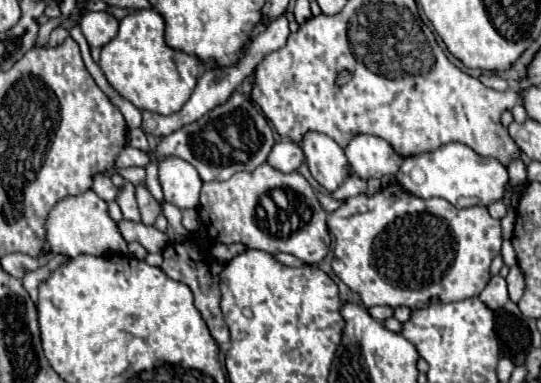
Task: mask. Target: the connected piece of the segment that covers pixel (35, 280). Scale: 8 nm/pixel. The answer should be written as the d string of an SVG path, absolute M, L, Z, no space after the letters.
M54 257L48 265L44 265L44 267L40 267L40 269L36 269L36 271L30 271L30 273L26 273L24 275L24 289L28 291L28 295L30 295L30 299L34 301L34 305L36 305L36 299L38 299L38 285L42 283L42 281L46 281L46 277L60 265L60 261L62 259L58 259L58 257Z

